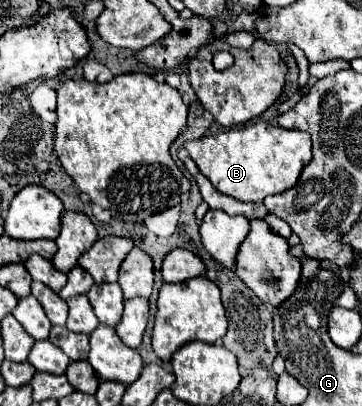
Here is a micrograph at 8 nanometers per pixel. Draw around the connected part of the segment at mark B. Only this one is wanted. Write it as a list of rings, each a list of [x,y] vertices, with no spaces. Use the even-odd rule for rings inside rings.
[[[266,121],[194,139],[184,143],[184,147],[190,153],[190,159],[198,165],[200,173],[208,177],[220,193],[238,201],[264,201],[268,195],[292,189],[306,163],[312,159],[308,133],[288,131]]]

